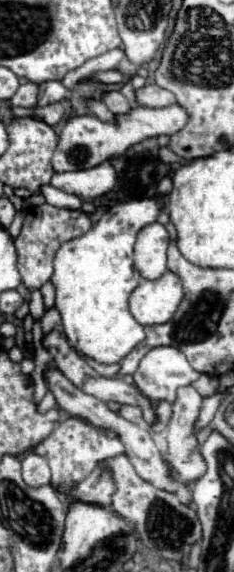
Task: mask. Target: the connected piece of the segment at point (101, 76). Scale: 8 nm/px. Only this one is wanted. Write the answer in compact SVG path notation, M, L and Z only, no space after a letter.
M102 71L98 75L92 75L92 79L102 81L102 83L122 83L124 81L122 73L118 73L118 71Z

